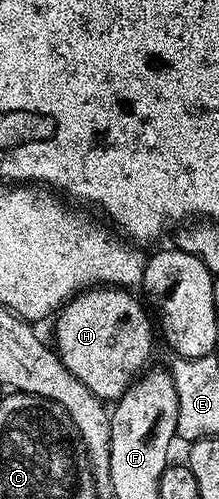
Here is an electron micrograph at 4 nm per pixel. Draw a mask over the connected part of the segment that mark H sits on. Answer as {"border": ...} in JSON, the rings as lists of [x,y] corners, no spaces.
{"border":[[[91,287],[74,295],[55,315],[57,324],[53,327],[53,339],[57,342],[55,350],[58,357],[91,393],[104,401],[120,399],[121,394],[150,366],[155,323],[149,320],[144,305],[133,295],[136,294],[120,287]]]}

